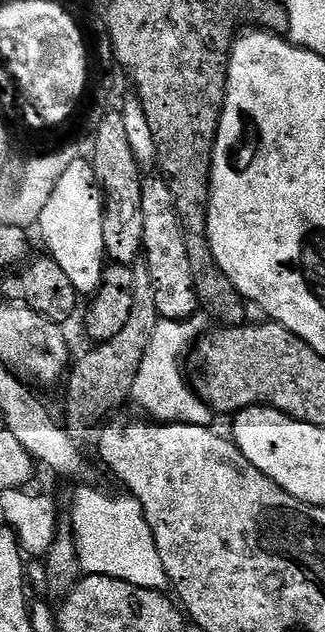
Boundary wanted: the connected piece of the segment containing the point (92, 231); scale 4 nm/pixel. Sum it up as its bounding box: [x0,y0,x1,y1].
[37,157,105,297]

